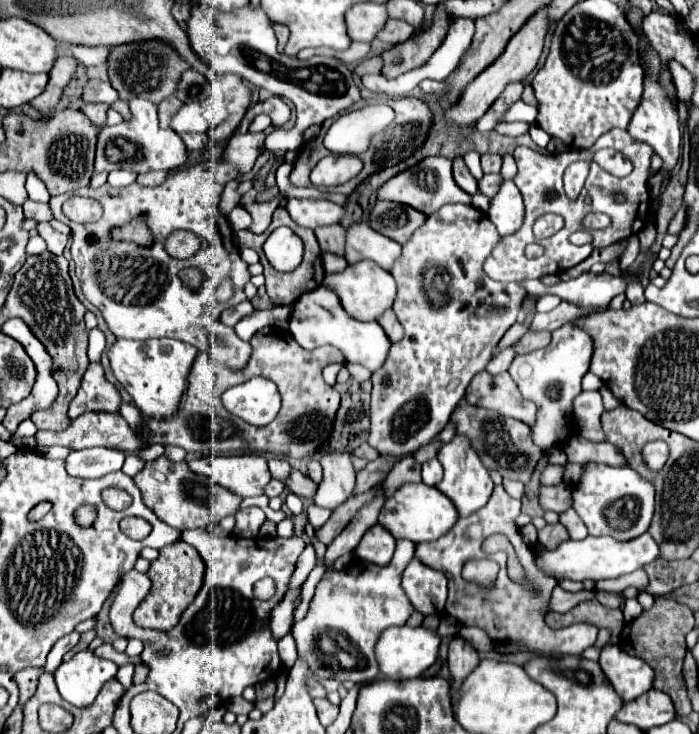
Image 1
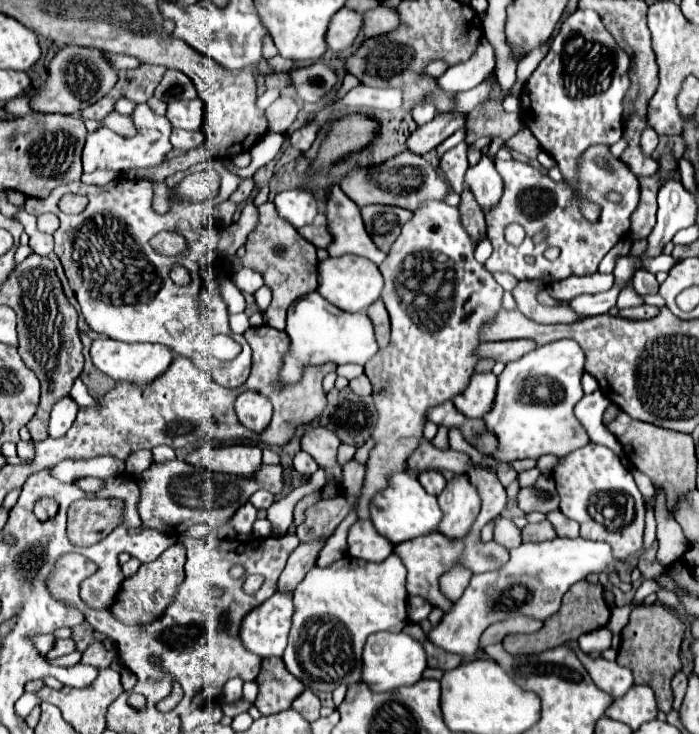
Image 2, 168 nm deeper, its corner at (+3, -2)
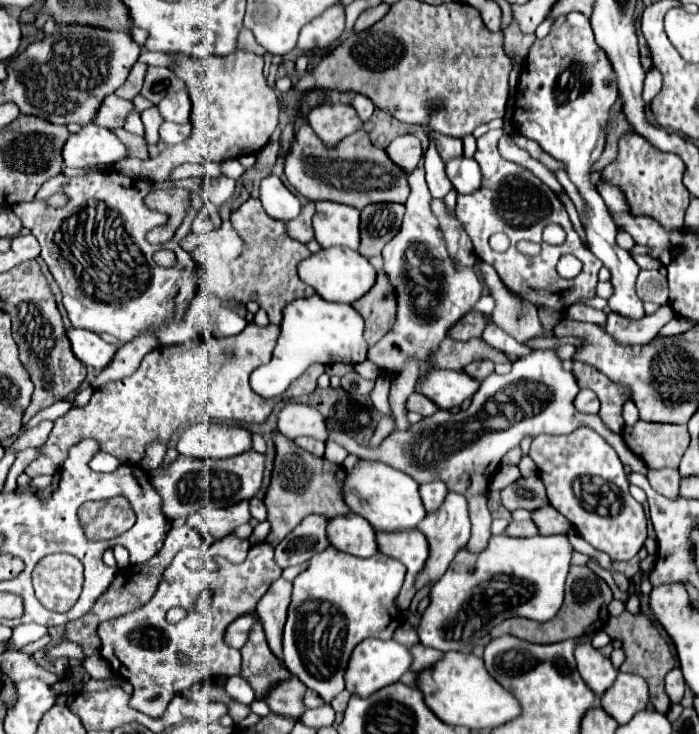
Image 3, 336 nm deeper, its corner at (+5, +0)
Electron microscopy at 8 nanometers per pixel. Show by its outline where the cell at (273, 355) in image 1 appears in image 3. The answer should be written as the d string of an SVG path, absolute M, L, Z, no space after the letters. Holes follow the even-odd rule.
M248 323L242 333L226 339L206 339L196 345L168 345L156 347L146 355L134 375L106 383L94 389L90 401L84 407L72 407L66 415L58 417L48 441L38 447L38 457L26 467L26 475L52 475L62 467L70 447L84 439L94 439L100 451L114 455L120 463L136 465L144 459L150 443L168 443L172 433L182 425L200 421L240 421L240 423L266 423L272 409L290 399L312 395L318 387L318 377L324 373L324 365L318 365L318 373L304 373L288 391L278 399L264 399L250 389L250 373L268 363L272 345L280 335L278 325L260 327Z

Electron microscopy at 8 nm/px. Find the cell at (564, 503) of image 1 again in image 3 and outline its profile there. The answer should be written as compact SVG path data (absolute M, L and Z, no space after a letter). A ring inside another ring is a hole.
M538 475L518 479L516 483L502 489L500 495L502 495L502 505L510 511L516 511L516 509L534 511L550 503L546 497L546 489Z

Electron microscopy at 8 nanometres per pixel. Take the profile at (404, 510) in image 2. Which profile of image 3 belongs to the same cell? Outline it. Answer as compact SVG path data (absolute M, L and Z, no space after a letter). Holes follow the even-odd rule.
M362 461L356 465L356 469L346 477L344 481L344 499L350 505L350 509L364 519L376 529L376 531L404 531L404 529L416 529L418 523L426 517L426 509L422 505L420 493L418 493L418 483L410 477L404 475L402 471L378 463L378 461Z

